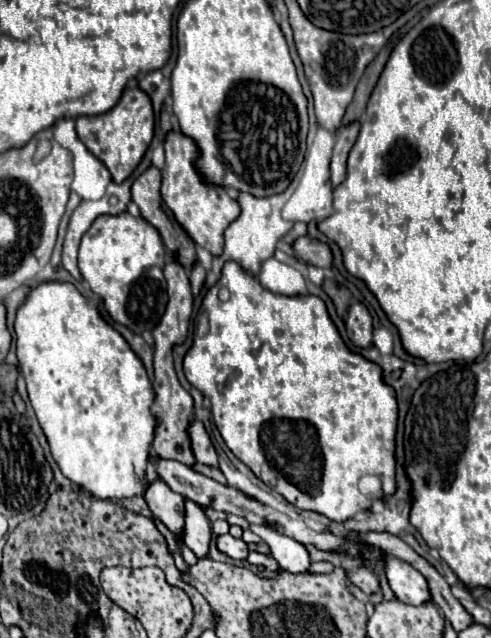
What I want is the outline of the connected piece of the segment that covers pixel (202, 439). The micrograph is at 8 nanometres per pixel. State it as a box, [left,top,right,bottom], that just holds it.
[188,420,218,466]

